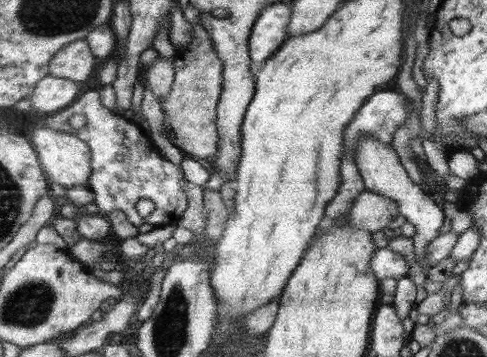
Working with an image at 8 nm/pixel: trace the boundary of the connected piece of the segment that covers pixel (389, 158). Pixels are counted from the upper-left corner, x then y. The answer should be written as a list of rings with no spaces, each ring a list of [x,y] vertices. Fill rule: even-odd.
[[[360,136],[356,142],[356,159],[358,171],[364,181],[365,189],[380,195],[390,197],[398,202],[398,211],[408,223],[416,227],[412,236],[414,242],[414,259],[418,265],[429,271],[428,251],[432,241],[440,235],[440,229],[444,225],[444,212],[429,196],[425,188],[420,188],[414,180],[410,179],[406,168],[401,164],[399,155],[391,144],[378,141],[374,136]]]

